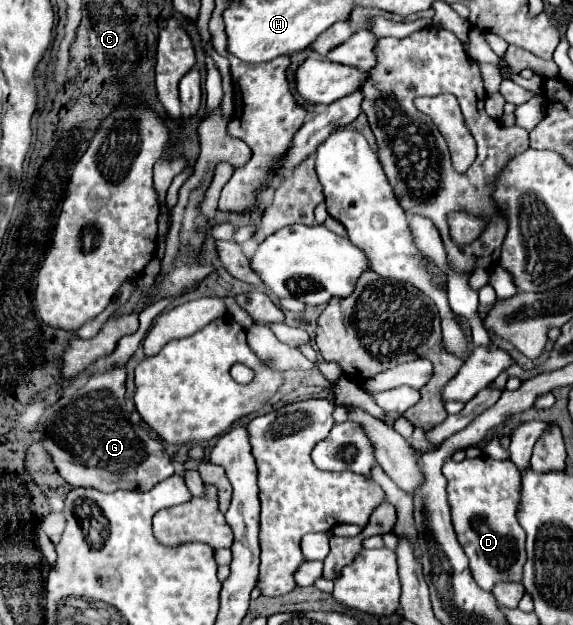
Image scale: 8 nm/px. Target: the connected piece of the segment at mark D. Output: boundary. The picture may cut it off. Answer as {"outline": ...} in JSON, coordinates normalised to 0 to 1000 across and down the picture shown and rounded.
{"outline":[[[841,726],[834,733],[810,733],[806,739],[782,733],[771,746],[771,758],[782,771],[778,787],[789,842],[817,890],[831,934],[855,947],[866,931],[908,931],[911,906],[918,899],[918,851],[901,829],[908,803],[908,752],[890,742],[890,736],[862,736]]]}

